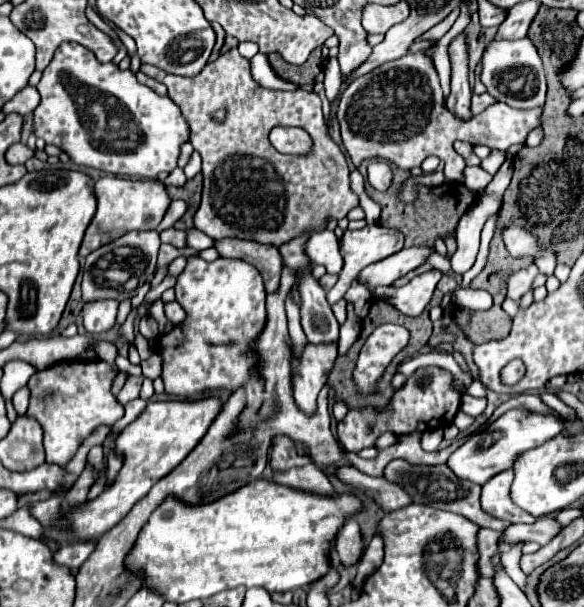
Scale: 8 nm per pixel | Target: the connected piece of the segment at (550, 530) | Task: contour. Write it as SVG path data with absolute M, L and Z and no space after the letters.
M541 517L537 519L537 523L531 525L509 525L501 533L499 545L517 541L535 541L539 545L545 545L553 535L557 535L557 531L561 531L561 525L553 517Z

